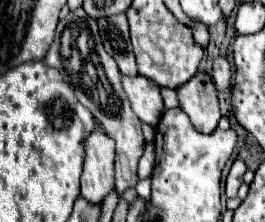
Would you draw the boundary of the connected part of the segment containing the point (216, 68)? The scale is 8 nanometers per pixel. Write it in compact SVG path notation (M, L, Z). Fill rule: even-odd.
M217 56L213 60L213 80L221 94L231 86L231 66L225 56Z

